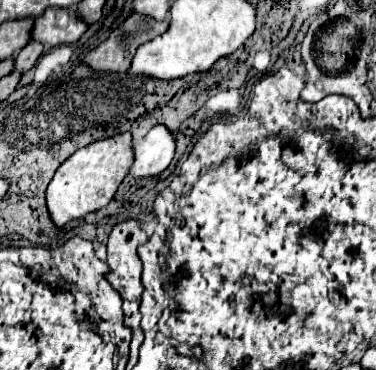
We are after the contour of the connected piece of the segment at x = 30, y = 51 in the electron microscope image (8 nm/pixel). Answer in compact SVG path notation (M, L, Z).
M28 42L22 50L20 50L20 54L16 56L16 70L22 70L22 72L26 72L26 70L30 70L34 64L36 64L36 60L40 58L40 54L44 52L44 46L40 44L40 42Z

